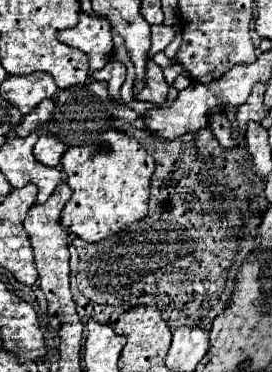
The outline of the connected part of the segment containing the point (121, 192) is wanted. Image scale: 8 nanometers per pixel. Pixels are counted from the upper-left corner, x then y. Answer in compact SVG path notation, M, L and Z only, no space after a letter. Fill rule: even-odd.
M109 128L103 132L99 144L69 148L61 158L61 168L73 190L73 196L61 214L61 224L67 232L73 232L87 242L99 242L147 216L149 180L155 162L133 136Z

